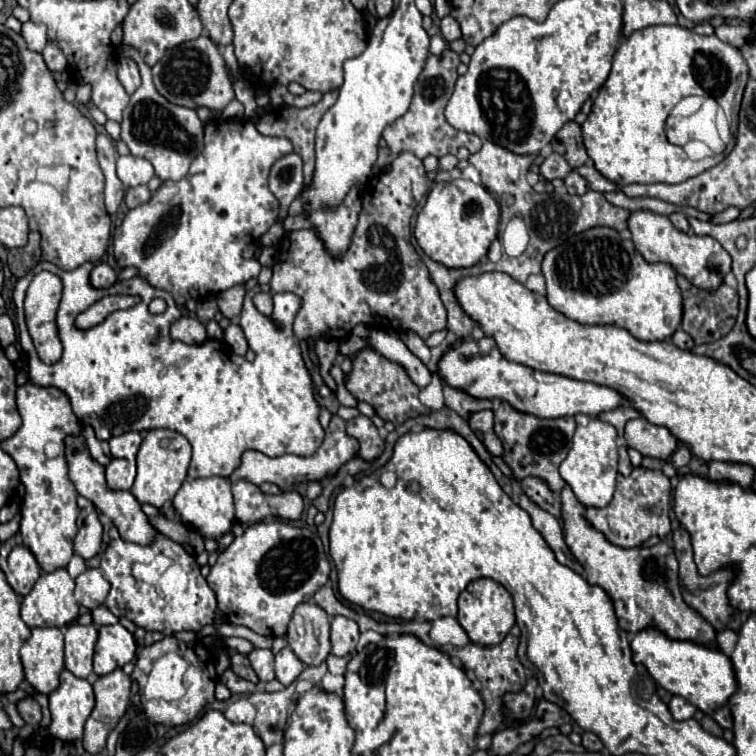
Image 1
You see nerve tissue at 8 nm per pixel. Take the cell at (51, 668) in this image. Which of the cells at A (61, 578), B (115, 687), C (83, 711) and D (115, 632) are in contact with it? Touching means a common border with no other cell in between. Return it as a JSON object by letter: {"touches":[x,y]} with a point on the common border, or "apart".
{"A":{"touches":[48,626]},"B":"apart","C":{"touches":[58,682]},"D":"apart"}

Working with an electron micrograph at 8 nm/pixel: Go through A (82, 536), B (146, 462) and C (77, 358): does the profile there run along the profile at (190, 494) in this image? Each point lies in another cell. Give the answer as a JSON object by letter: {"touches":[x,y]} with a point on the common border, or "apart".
{"A":"apart","B":{"touches":[178,489]},"C":{"touches":[207,476]}}

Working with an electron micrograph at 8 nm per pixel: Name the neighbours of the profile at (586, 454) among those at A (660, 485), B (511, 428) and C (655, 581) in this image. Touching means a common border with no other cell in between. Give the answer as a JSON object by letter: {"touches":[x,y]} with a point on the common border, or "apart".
{"A":{"touches":[605,505]},"B":{"touches":[565,457]},"C":{"touches":[575,495]}}

